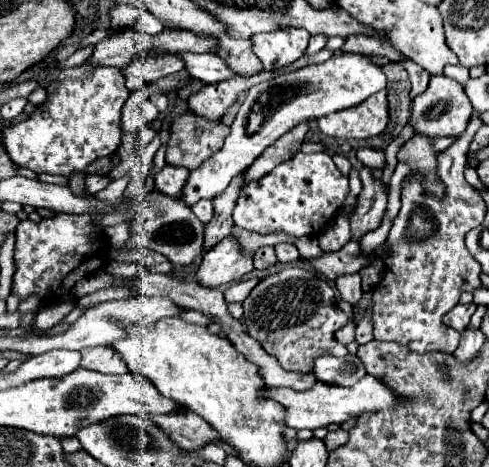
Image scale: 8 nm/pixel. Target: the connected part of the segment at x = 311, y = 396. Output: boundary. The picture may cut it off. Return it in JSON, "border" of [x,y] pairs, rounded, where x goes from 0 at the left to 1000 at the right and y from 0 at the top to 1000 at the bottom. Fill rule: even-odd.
{"border":[[[746,803],[722,829],[685,829],[685,824],[665,824],[665,820],[644,820],[628,837],[542,829],[534,846],[542,854],[558,854],[583,872],[579,910],[599,914],[599,919],[648,919],[648,914],[669,914],[677,906],[697,910],[701,901],[730,893],[742,880],[783,880],[812,863],[812,850],[779,816],[771,816],[767,807],[755,807],[755,803]]]}

